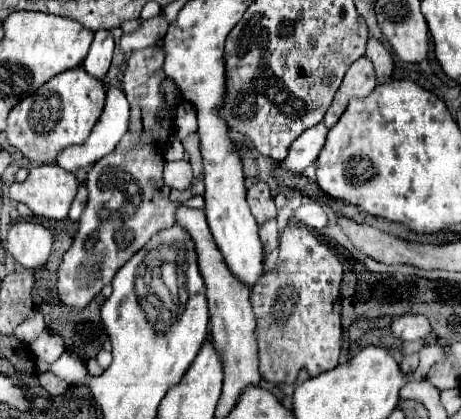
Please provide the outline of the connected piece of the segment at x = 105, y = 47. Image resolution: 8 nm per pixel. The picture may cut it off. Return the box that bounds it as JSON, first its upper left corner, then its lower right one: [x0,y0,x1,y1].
[83,31,115,79]

